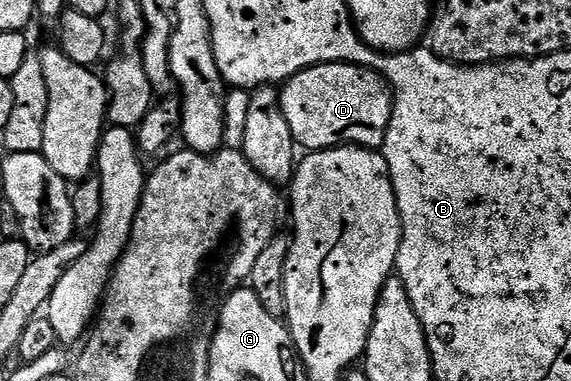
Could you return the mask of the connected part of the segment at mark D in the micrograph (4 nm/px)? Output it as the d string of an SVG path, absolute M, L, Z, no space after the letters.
M329 60L295 73L280 89L280 109L297 146L315 151L345 143L383 150L392 114L392 87L375 68Z

